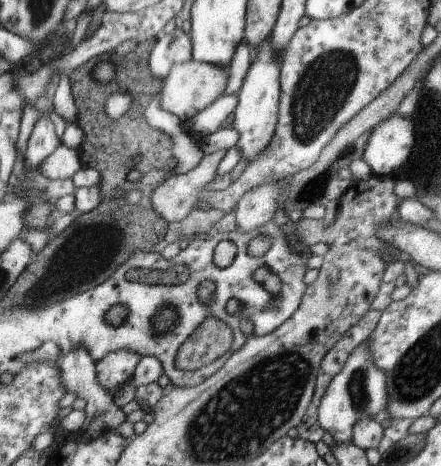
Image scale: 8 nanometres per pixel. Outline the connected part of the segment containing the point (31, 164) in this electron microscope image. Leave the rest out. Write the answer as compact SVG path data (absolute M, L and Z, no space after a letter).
M42 115L33 127L25 151L25 167L33 173L40 171L39 165L61 145L49 116Z

